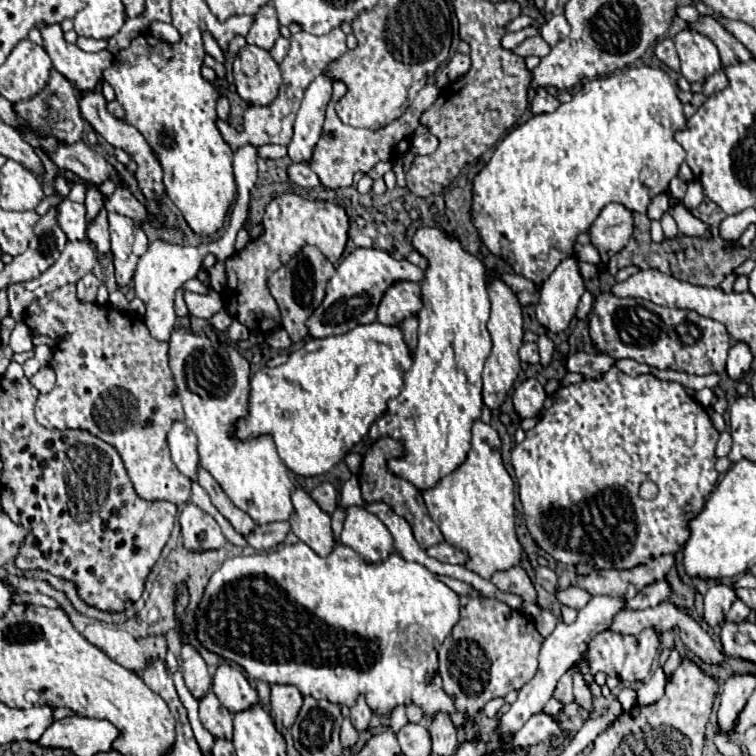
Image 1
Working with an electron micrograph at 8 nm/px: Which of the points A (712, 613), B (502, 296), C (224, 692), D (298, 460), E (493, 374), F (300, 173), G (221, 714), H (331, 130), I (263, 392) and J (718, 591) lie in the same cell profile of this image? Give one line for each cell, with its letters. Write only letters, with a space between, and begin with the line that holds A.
A J
B E
C
D I
F
G
H

